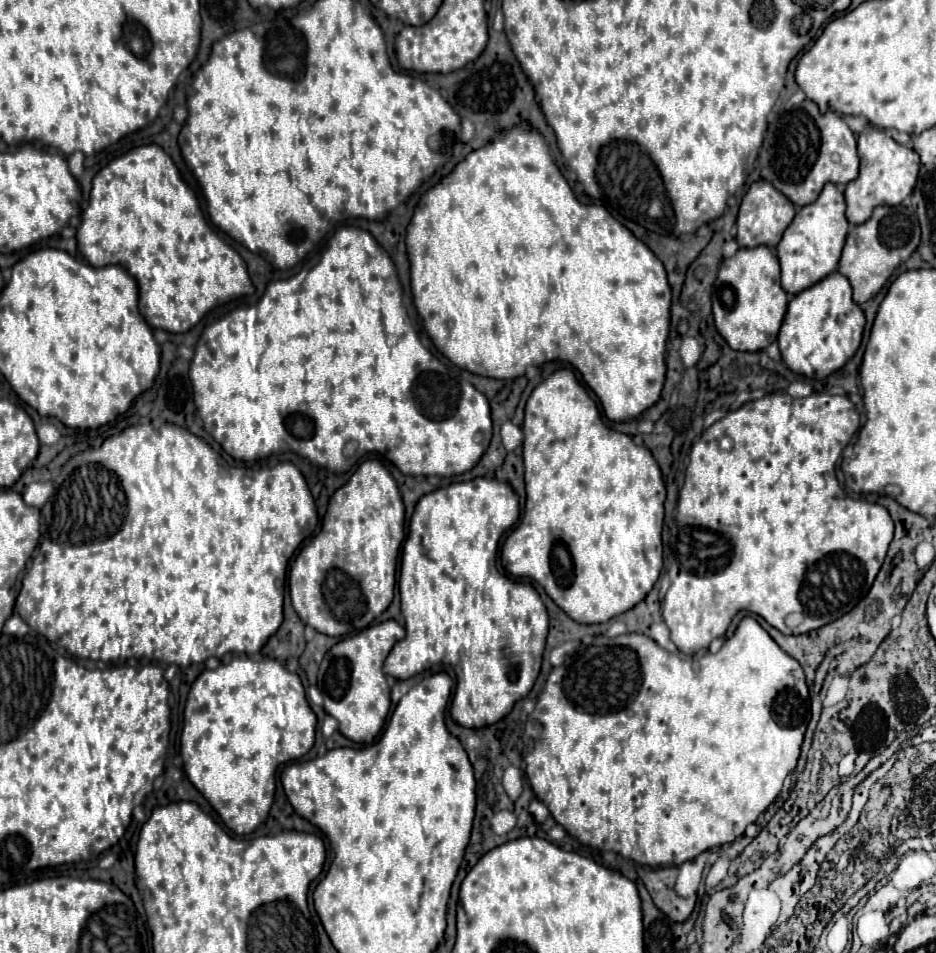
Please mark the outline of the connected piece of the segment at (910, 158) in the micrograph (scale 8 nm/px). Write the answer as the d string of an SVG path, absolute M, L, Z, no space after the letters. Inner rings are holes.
M879 128L859 132L857 144L859 144L859 158L861 158L859 176L855 180L851 180L845 188L845 200L847 200L845 214L851 224L863 224L871 216L871 210L875 206L901 204L911 194L911 190L917 182L917 172L919 172L917 152L907 146L897 144L891 136L887 136Z

